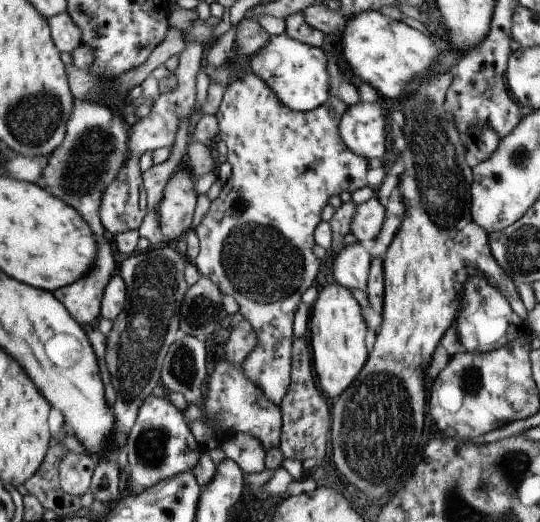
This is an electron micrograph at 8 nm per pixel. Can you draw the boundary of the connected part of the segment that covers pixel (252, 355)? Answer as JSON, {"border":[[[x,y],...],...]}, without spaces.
{"border":[[[249,73],[245,77],[240,75],[237,80],[227,85],[215,113],[217,121],[216,139],[221,139],[226,144],[227,152],[225,159],[230,163],[231,174],[225,181],[218,196],[209,203],[208,210],[200,223],[198,223],[198,226],[192,229],[199,241],[199,252],[191,262],[195,265],[200,276],[207,277],[212,283],[216,284],[216,287],[218,287],[222,294],[230,295],[234,299],[236,305],[238,305],[238,312],[252,326],[256,339],[255,346],[241,361],[241,368],[245,377],[257,386],[263,393],[263,396],[275,406],[278,406],[282,401],[289,386],[293,317],[297,305],[300,303],[301,295],[305,289],[315,284],[316,273],[318,273],[319,259],[312,253],[311,247],[314,245],[312,233],[316,224],[321,221],[320,213],[322,208],[327,204],[327,199],[331,195],[338,195],[340,191],[348,191],[350,193],[359,187],[366,186],[367,159],[352,153],[352,150],[349,150],[343,144],[337,132],[339,117],[347,107],[339,98],[328,96],[328,99],[322,105],[318,105],[318,107],[310,111],[304,113],[295,112],[282,105],[272,93],[272,90],[259,77]]]}

